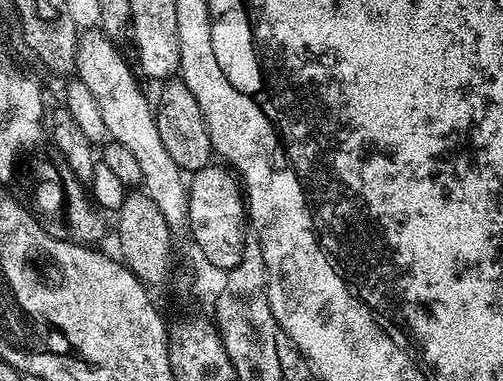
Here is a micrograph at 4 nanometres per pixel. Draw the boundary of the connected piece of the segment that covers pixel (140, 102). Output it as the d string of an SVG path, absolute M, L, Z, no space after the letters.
M92 27L79 34L76 39L76 68L75 76L86 87L90 87L98 108L102 110L102 120L106 123L106 131L111 140L122 143L134 154L138 167L142 167L142 191L154 203L158 203L158 211L173 227L183 226L188 219L188 186L185 174L170 159L162 138L158 135L158 123L154 112L153 102L148 101L146 94L140 90L136 77L130 66L124 62L117 46L99 28Z

